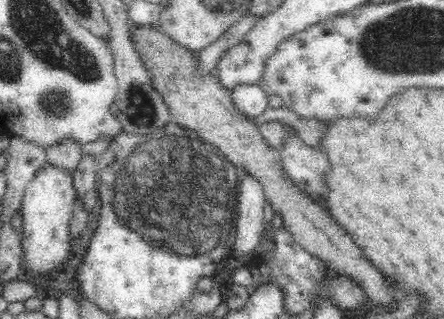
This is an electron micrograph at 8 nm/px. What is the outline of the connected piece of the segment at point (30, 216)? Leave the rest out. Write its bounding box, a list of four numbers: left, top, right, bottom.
[21,163,77,275]

